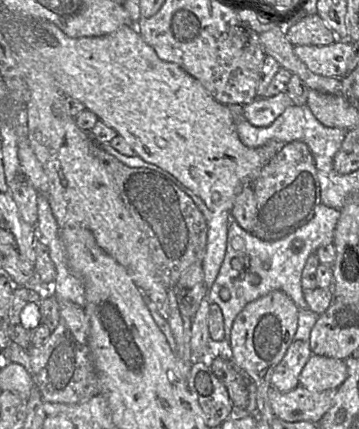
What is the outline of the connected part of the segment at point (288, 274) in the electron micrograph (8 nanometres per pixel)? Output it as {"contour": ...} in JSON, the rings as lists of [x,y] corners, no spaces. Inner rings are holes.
{"contour":[[[321,205],[305,225],[274,242],[264,241],[253,233],[245,231],[236,221],[231,221],[228,227],[225,256],[218,275],[209,287],[206,296],[210,304],[220,307],[224,319],[225,338],[221,343],[213,343],[212,356],[217,356],[218,353],[228,355],[228,341],[236,316],[247,304],[273,290],[285,292],[299,309],[298,327],[294,339],[309,341],[311,330],[319,314],[310,310],[304,299],[304,289],[301,285],[302,271],[310,255],[314,254],[318,248],[333,243],[340,217],[341,210]],[[234,237],[242,239],[242,248],[233,249]]]}

